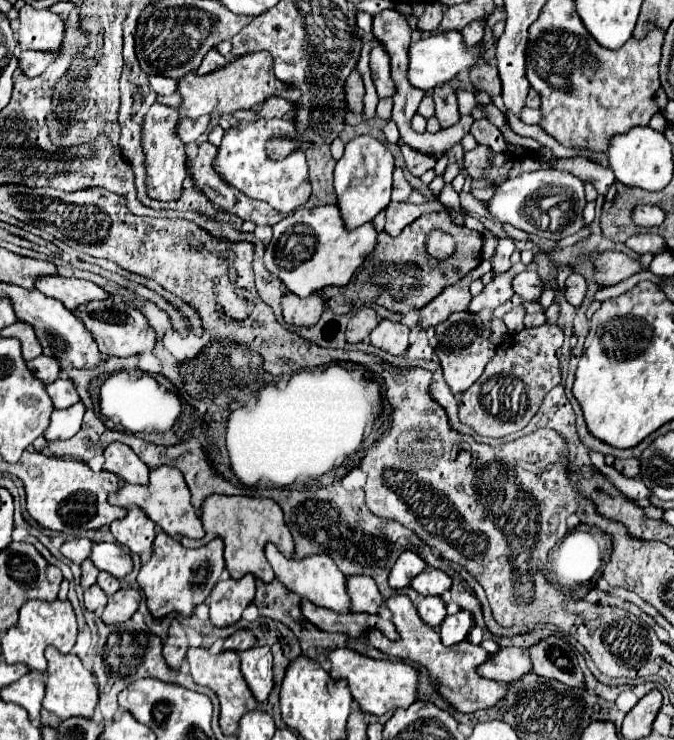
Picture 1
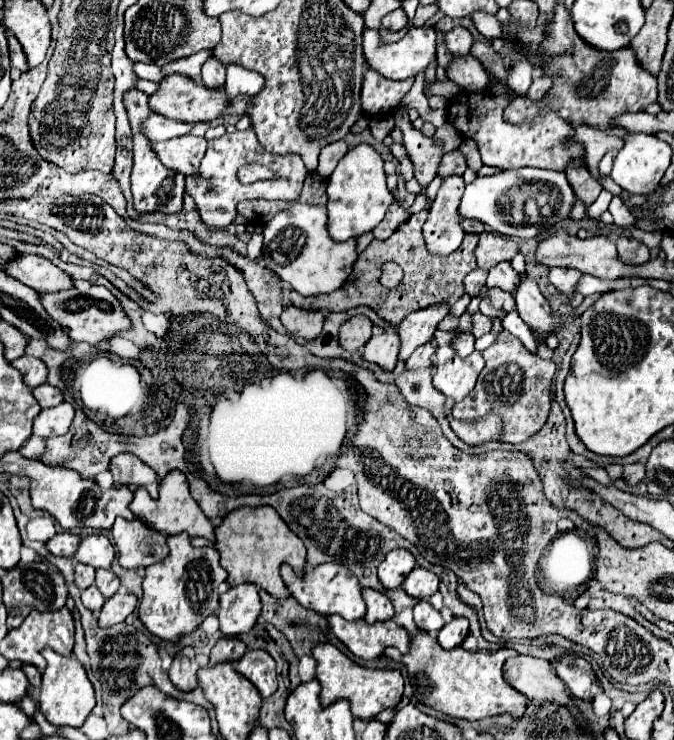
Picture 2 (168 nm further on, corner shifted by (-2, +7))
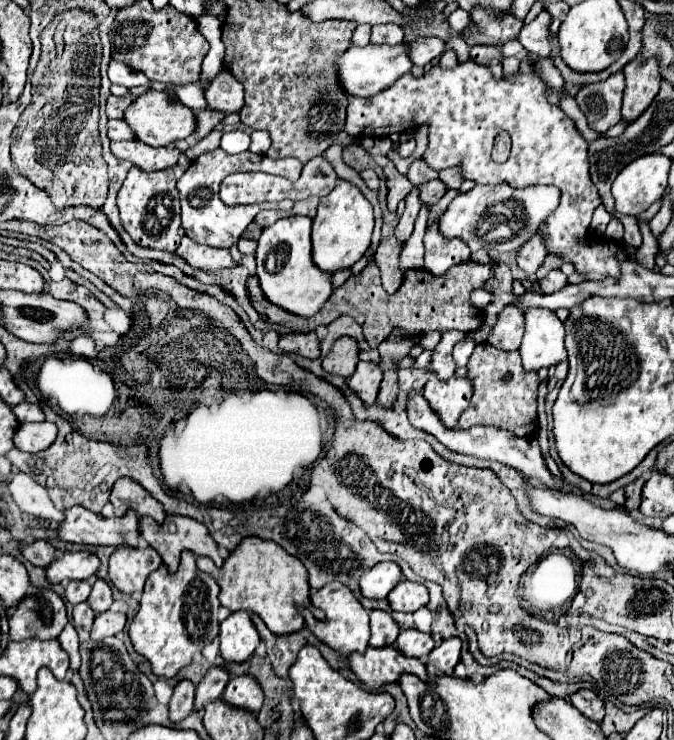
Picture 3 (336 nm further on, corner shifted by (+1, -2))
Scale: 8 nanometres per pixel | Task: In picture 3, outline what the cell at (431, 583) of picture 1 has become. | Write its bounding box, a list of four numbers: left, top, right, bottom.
[387,580,429,612]

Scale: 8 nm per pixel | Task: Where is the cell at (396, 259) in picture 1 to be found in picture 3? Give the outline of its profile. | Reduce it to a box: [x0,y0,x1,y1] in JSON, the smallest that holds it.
[247,260,491,348]

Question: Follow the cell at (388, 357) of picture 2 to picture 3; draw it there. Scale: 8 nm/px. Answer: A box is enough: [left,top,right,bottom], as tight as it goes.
[349,360,383,404]

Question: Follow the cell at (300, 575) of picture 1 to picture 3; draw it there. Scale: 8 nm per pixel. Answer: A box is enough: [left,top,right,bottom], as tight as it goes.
[297,582,369,656]

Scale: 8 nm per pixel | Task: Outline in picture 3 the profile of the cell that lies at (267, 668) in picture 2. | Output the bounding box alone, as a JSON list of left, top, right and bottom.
[223,674,265,714]

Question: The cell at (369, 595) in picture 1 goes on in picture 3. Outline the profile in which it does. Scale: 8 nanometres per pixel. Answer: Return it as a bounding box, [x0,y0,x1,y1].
[369,610,399,648]

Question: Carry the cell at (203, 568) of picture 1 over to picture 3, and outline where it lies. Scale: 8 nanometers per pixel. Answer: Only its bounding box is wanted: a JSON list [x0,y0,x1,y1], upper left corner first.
[129,550,219,678]

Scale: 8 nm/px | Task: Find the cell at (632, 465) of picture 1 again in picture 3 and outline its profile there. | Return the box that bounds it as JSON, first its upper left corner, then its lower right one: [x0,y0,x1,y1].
[625,476,647,510]

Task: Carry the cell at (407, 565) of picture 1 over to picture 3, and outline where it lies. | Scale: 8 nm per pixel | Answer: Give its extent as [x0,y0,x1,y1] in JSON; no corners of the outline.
[361,562,403,598]

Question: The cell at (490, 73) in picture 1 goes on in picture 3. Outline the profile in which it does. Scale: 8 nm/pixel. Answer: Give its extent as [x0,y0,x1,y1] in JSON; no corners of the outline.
[471,46,501,78]

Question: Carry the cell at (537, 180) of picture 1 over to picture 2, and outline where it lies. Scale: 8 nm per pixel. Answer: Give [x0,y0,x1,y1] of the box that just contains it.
[458,167,574,237]

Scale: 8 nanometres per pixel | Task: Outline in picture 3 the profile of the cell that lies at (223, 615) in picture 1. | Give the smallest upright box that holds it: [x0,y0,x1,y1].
[219,610,259,662]

